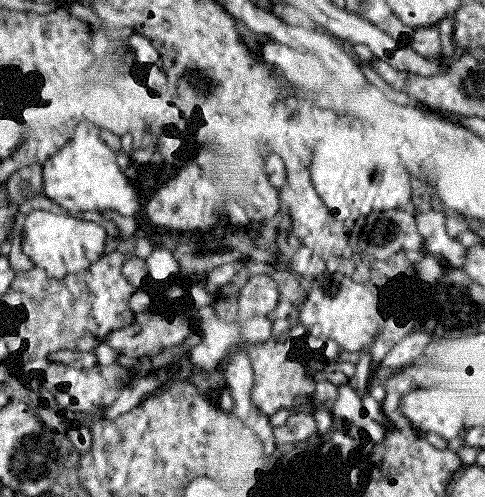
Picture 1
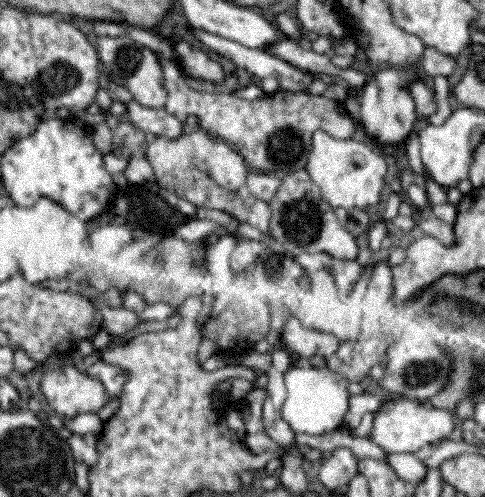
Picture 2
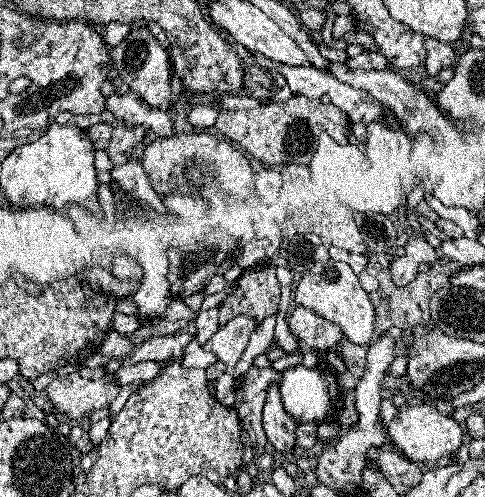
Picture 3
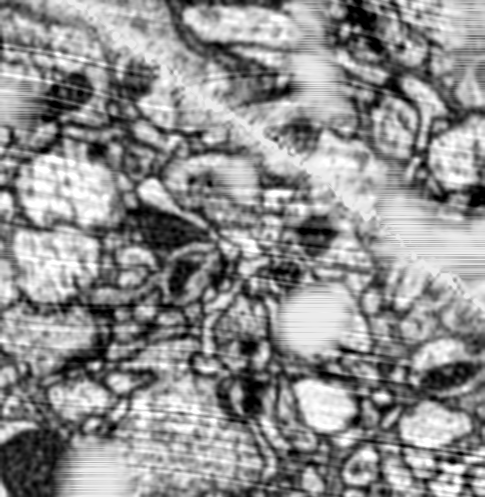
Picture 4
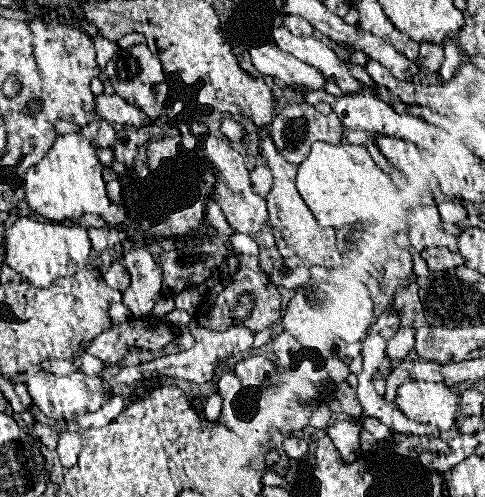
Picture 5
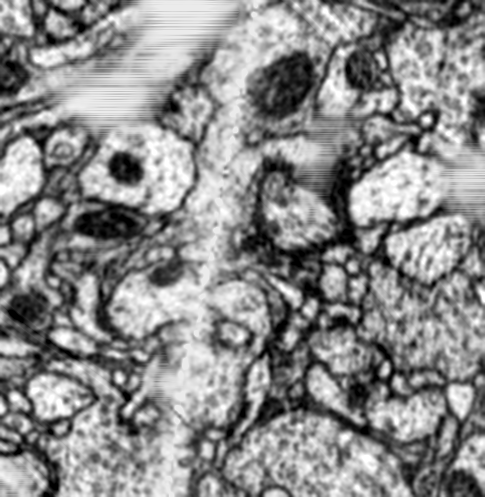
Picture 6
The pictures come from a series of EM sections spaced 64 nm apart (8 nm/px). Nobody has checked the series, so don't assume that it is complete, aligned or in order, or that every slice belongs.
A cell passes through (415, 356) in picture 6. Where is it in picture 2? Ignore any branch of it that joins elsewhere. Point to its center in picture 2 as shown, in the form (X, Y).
(44, 323)

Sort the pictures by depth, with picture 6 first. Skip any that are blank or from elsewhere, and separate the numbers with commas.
6, 1, 5, 3, 4, 2

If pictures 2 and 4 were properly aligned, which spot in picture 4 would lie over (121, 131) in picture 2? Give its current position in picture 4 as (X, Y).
(133, 152)

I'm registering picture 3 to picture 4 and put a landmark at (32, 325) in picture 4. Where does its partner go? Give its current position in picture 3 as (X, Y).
(23, 312)

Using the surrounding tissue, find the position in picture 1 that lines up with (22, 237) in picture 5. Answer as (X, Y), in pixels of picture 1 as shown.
(36, 229)

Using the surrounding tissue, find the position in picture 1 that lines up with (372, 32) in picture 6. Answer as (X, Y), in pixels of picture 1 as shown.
(109, 21)

